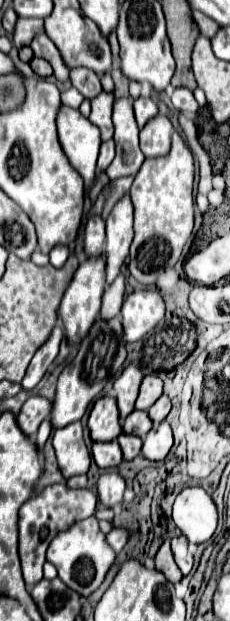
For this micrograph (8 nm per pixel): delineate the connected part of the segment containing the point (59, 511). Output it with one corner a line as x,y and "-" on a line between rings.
91,476
86,488
72,489
66,484
50,484
40,494
24,502
24,506
20,508
18,512
18,554
20,554
22,574
24,574
24,582
28,590
32,590
32,586
42,580
46,548
54,540
54,536
58,536
62,530
72,526
72,522
78,522
94,514
98,502
97,495
92,490
95,485

